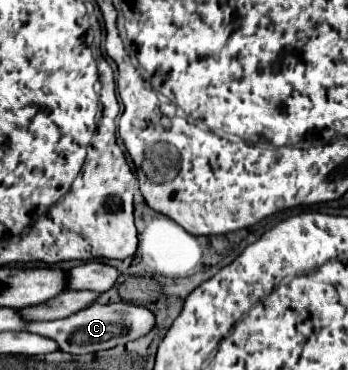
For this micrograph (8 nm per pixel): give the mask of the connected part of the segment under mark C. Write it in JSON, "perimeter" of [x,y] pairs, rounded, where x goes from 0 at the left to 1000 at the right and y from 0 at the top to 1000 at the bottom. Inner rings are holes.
{"perimeter":[[[353,814],[353,819],[319,819],[319,824],[273,819],[273,824],[244,830],[227,846],[210,846],[187,862],[83,873],[78,895],[158,916],[170,927],[170,943],[187,954],[279,954],[296,943],[325,943],[336,932],[388,922],[388,916],[434,900],[440,884],[445,884],[445,851],[422,830]]]}

